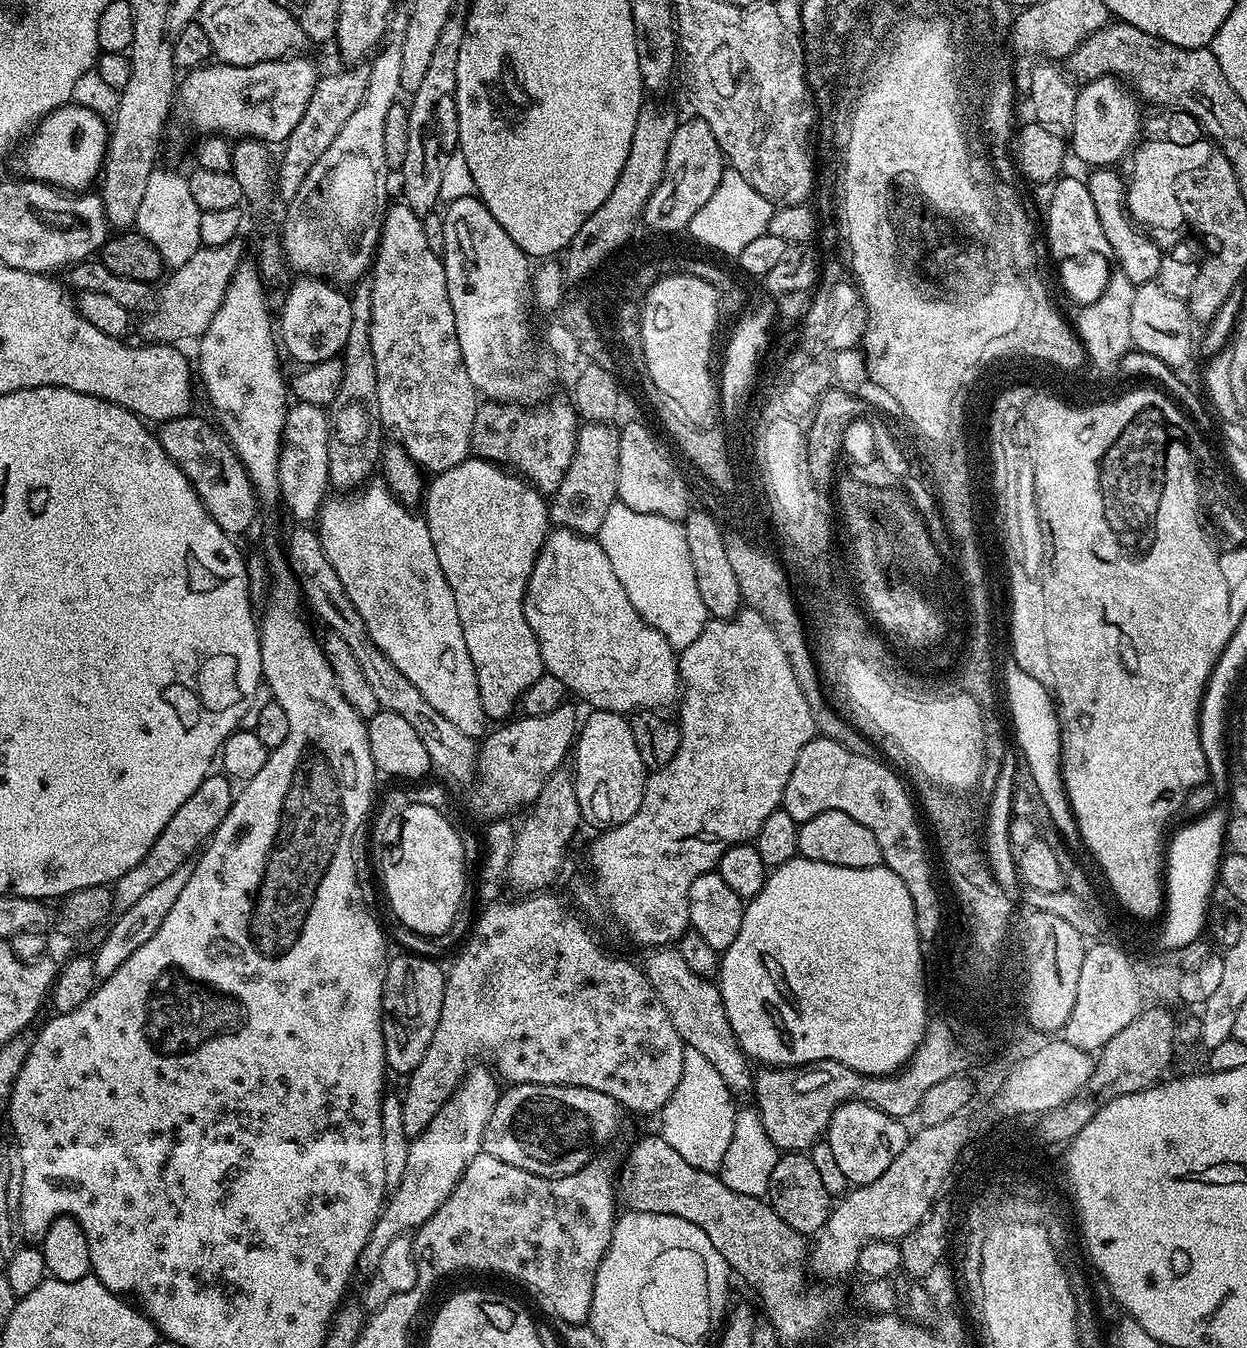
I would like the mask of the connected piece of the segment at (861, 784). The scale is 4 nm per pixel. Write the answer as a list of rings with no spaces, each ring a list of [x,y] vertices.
[[[813,738],[810,742],[806,742],[806,746],[802,746],[802,754],[798,754],[798,762],[794,762],[794,770],[790,770],[790,782],[786,782],[786,790],[784,791],[784,799],[782,801],[782,811],[784,811],[786,814],[790,814],[790,818],[794,818],[797,822],[803,822],[805,820],[809,820],[810,818],[814,818],[814,814],[822,814],[826,810],[842,810],[842,814],[850,814],[850,818],[854,818],[854,822],[862,822],[862,826],[866,826],[870,830],[870,834],[874,834],[874,838],[878,838],[878,850],[880,851],[880,859],[882,861],[883,867],[889,868],[890,871],[892,871],[894,874],[898,874],[898,878],[902,878],[902,882],[906,886],[906,890],[910,890],[910,898],[914,902],[914,918],[916,919],[916,925],[918,926],[918,934],[920,935],[921,941],[928,942],[928,940],[932,940],[935,938],[936,935],[940,932],[940,919],[943,918],[944,912],[942,909],[940,909],[940,896],[938,893],[936,893],[936,884],[934,881],[932,881],[932,864],[930,861],[928,861],[928,848],[926,845],[924,845],[924,832],[922,829],[920,829],[920,820],[918,817],[916,817],[916,812],[918,814],[918,808],[917,805],[914,803],[913,797],[910,795],[908,797],[908,792],[906,789],[904,789],[904,784],[902,781],[899,780],[898,777],[895,776],[894,773],[891,772],[889,765],[885,763],[883,759],[877,758],[876,756],[863,756],[862,754],[854,754],[850,750],[846,750],[846,746],[838,746],[838,742],[830,742],[829,740],[823,739],[823,738]]]

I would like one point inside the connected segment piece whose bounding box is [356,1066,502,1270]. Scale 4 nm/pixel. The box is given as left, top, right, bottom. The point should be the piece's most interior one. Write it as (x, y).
(438, 1157)

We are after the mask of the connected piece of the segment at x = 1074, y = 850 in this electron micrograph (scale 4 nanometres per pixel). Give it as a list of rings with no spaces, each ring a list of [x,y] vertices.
[[[1005,659],[1004,686],[1006,700],[1012,716],[1012,726],[1016,730],[1017,747],[1023,763],[1027,764],[1030,772],[1030,782],[1036,796],[1042,800],[1049,816],[1051,827],[1056,828],[1063,838],[1067,850],[1076,858],[1079,865],[1085,865],[1088,856],[1081,838],[1080,827],[1077,826],[1076,816],[1072,813],[1072,805],[1064,789],[1063,772],[1061,770],[1061,736],[1059,716],[1050,692],[1045,690],[1036,678],[1031,678],[1028,671],[1022,670],[1013,659]]]

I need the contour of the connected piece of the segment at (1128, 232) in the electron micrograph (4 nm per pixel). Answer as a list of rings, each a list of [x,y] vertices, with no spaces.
[[[1096,166],[1089,171],[1092,173],[1086,176],[1086,183],[1090,190],[1090,199],[1094,201],[1098,223],[1102,225],[1102,231],[1106,233],[1106,242],[1110,242],[1111,259],[1116,260],[1115,267],[1123,276],[1130,278],[1132,284],[1150,284],[1156,279],[1158,266],[1162,266],[1162,249],[1151,240],[1153,237],[1147,231],[1137,227],[1132,217],[1128,215],[1126,180],[1116,171],[1117,169],[1112,166]]]

